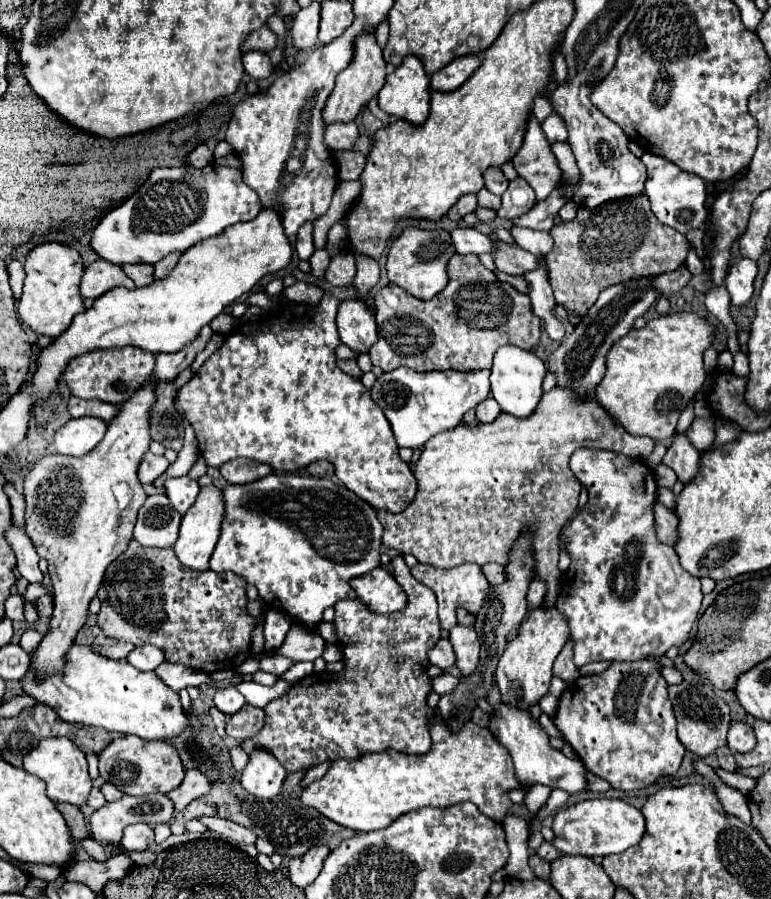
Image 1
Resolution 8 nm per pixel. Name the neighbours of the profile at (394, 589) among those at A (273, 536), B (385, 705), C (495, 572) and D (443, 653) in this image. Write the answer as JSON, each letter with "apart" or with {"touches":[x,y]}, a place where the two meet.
{"A":{"touches":[357,577]},"B":{"touches":[405,594]},"C":"apart","D":"apart"}

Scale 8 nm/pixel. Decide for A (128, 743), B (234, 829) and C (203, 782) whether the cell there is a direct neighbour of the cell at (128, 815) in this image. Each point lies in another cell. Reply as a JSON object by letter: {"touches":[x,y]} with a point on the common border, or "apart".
{"A":{"touches":[146,794]},"B":"apart","C":{"touches":[173,803]}}

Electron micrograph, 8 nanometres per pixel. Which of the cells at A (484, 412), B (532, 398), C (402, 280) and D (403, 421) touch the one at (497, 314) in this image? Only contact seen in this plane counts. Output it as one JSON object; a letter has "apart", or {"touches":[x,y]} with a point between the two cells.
{"A":"apart","B":{"touches":[507,344]},"C":{"touches":[431,297]},"D":{"touches":[436,370]}}

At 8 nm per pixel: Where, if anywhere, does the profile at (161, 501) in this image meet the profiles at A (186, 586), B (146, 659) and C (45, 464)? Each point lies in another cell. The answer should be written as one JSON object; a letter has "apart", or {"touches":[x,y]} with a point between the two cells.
{"A":{"touches":[151,546]},"B":"apart","C":{"touches":[137,517]}}

